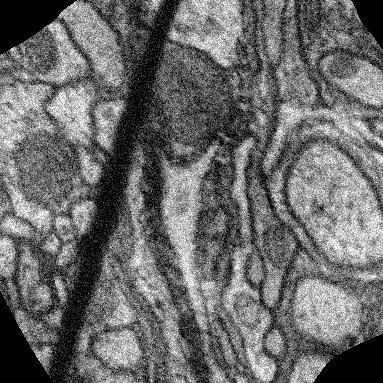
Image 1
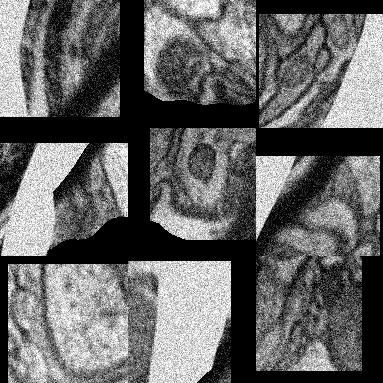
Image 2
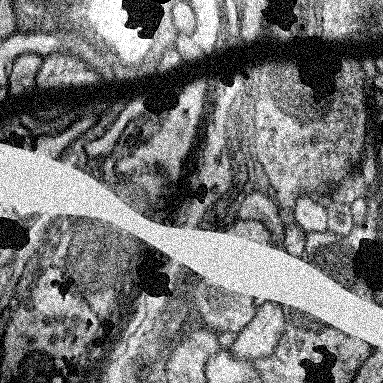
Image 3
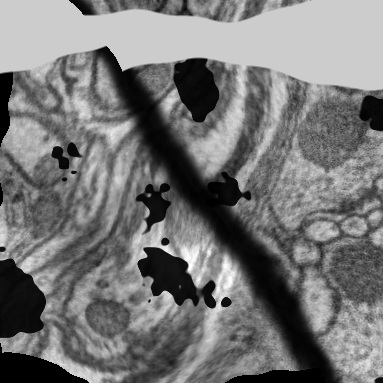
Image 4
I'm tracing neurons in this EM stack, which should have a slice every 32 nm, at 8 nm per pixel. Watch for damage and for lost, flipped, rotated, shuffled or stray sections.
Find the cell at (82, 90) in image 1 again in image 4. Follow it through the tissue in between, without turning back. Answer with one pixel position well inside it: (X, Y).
(316, 309)

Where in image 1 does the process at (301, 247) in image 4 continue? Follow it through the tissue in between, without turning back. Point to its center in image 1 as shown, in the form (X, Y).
(91, 171)

